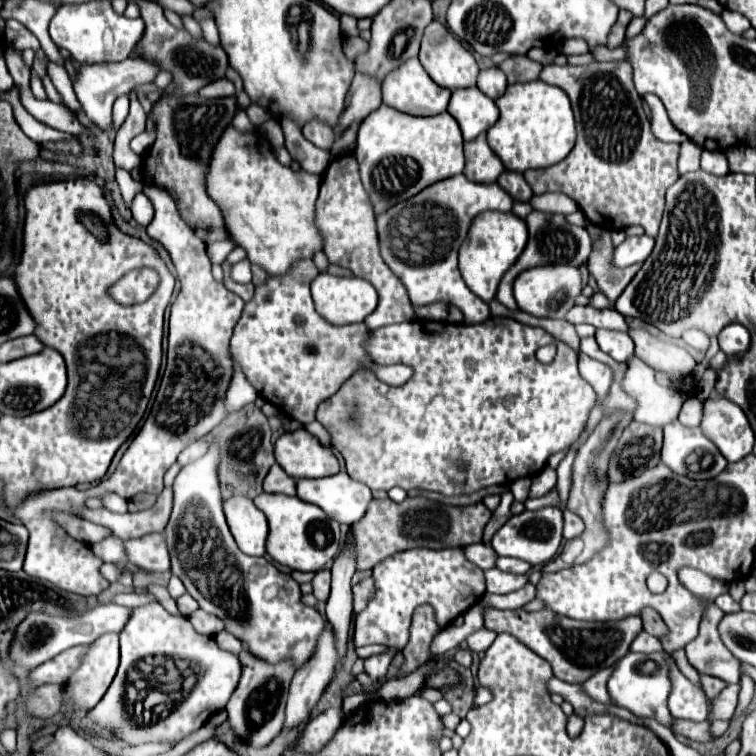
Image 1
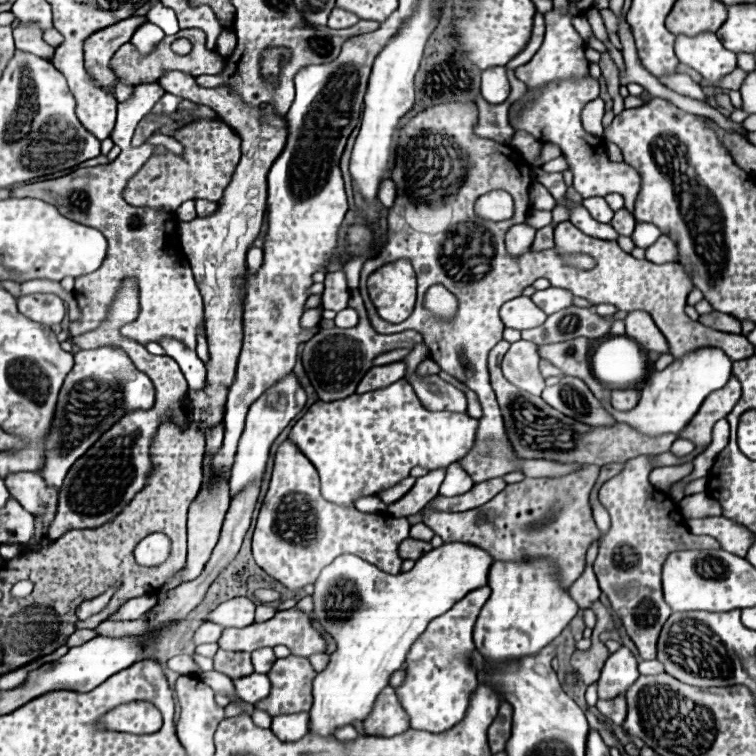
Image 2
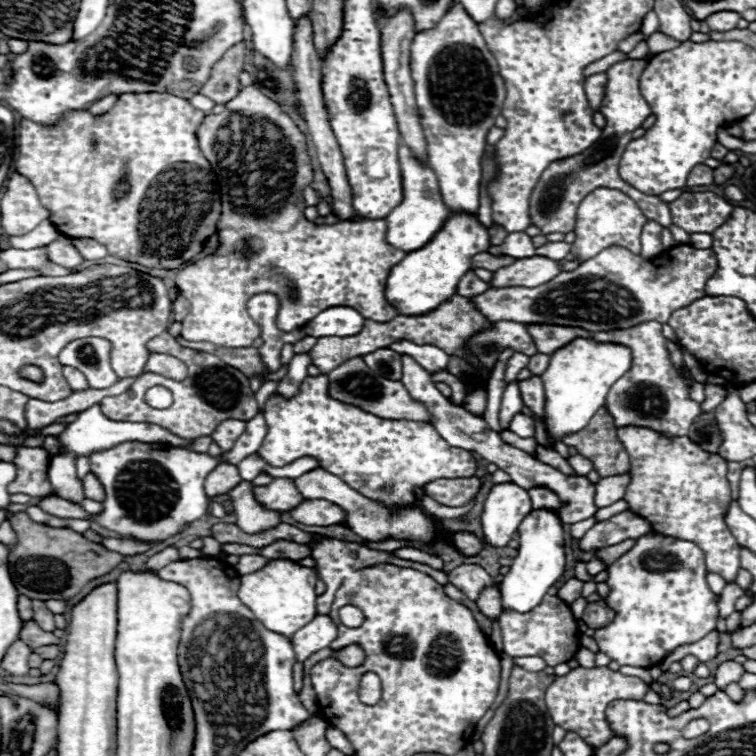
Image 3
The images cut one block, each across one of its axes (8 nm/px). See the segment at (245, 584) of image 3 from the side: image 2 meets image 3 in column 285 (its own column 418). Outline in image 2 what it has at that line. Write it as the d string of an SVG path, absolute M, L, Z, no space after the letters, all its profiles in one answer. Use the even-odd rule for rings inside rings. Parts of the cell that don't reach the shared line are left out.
M450 542L430 550L426 556L416 560L410 572L402 572L402 574L386 574L354 554L338 556L330 566L326 566L314 584L312 616L336 640L336 652L330 654L328 666L322 672L318 672L314 678L310 732L318 736L332 736L336 728L354 724L356 720L364 720L370 714L372 704L380 694L380 690L388 686L390 674L402 668L406 660L406 652L422 634L422 630L426 630L426 626L434 618L450 610L468 592L486 586L488 570L492 562L494 560L484 550L478 550L476 546Z

